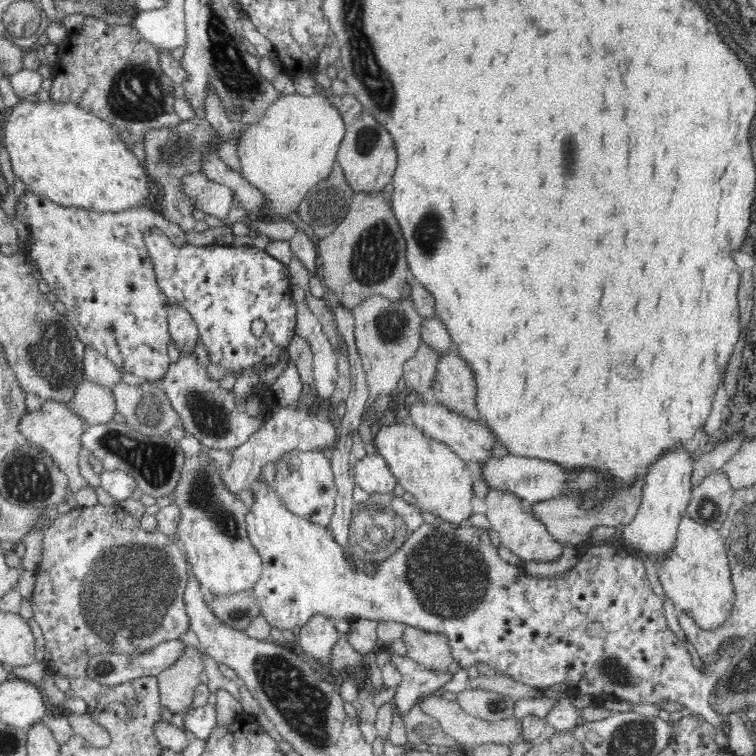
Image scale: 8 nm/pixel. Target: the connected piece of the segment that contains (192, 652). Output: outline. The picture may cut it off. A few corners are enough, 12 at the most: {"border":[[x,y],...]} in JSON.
{"border":[[186,646],[159,673],[160,703],[173,714],[191,706],[204,671],[200,647]]}

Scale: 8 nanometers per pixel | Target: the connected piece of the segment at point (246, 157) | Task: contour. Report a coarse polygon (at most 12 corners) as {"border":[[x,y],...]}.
{"border":[[320,93],[242,127],[242,174],[281,220],[331,176],[346,125]]}

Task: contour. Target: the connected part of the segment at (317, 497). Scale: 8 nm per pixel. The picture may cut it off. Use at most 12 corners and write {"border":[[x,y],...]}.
{"border":[[294,450],[274,491],[290,512],[328,527],[338,495],[330,459]]}

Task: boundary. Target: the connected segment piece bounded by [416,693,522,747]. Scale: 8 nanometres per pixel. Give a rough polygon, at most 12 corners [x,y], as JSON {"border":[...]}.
{"border":[[440,693],[423,697],[425,714],[441,736],[464,746],[511,745],[521,720],[486,721]]}

